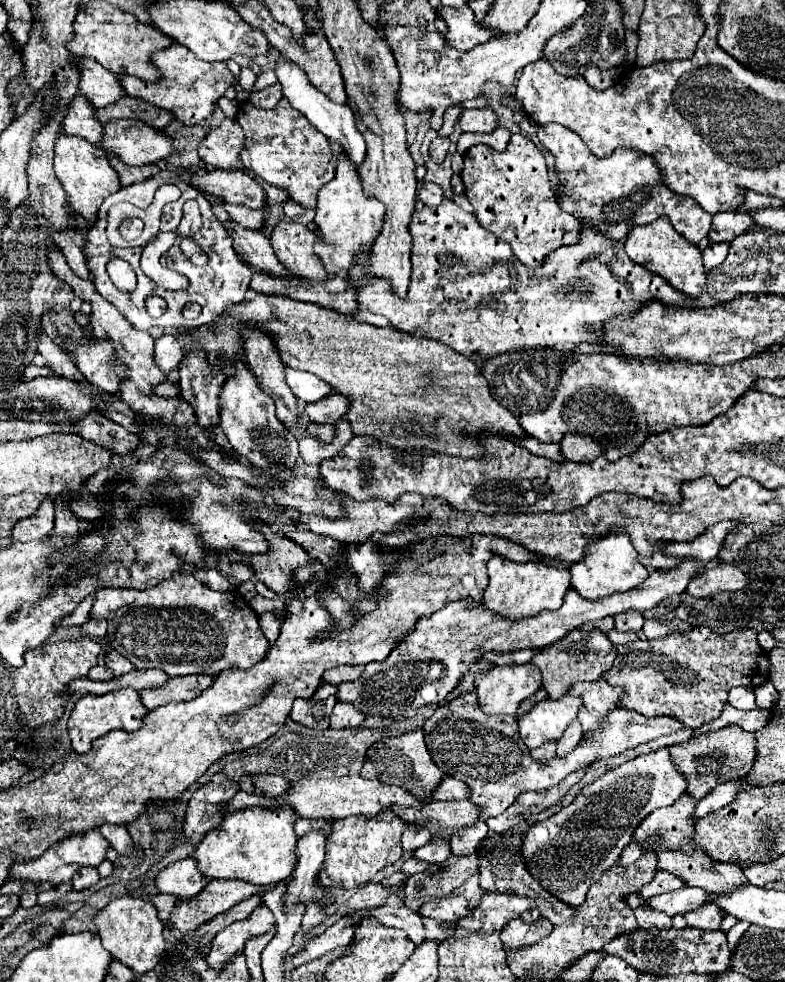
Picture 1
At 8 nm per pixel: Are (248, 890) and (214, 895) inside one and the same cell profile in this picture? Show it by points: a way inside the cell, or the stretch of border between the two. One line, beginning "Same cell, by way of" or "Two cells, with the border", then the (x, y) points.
Same cell, by way of (218, 898)

